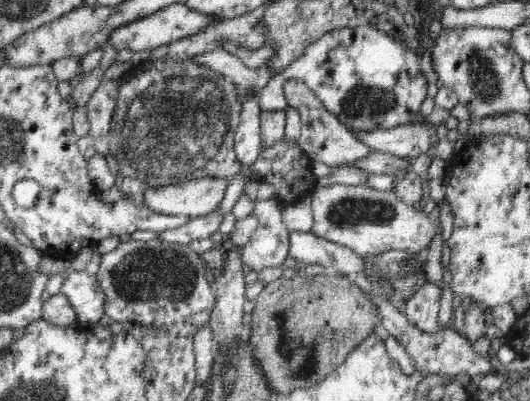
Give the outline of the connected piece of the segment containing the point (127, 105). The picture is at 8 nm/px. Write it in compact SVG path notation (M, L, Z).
M167 54L162 58L150 59L137 66L134 66L129 72L127 72L124 78L121 80L118 90L118 99L116 100L115 110L112 116L111 129L110 129L110 154L107 154L105 160L107 166L113 176L119 174L119 178L125 178L125 180L137 180L143 182L144 186L149 187L165 187L174 184L187 185L193 179L199 178L221 178L228 180L231 177L235 177L240 174L242 165L235 160L234 146L235 139L234 134L238 130L240 124L240 114L242 111L242 104L237 99L237 94L241 90L240 85L233 83L231 79L225 79L223 75L213 71L207 66L202 66L195 62L193 57L187 57L186 59L178 59Z

